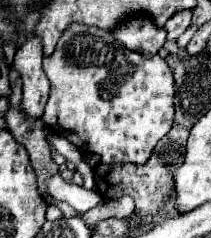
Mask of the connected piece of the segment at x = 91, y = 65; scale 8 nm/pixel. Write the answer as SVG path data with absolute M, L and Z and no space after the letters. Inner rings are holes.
M72 22L56 50L44 58L44 72L50 80L44 124L82 152L98 154L104 164L146 162L156 142L172 128L174 78L166 60L132 52L102 28Z

